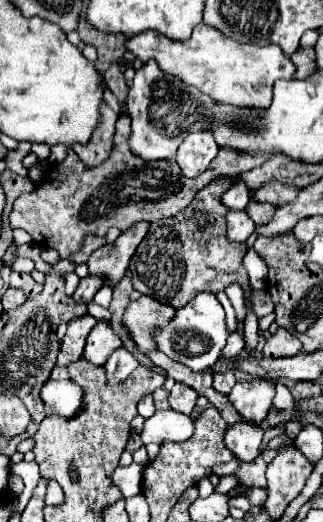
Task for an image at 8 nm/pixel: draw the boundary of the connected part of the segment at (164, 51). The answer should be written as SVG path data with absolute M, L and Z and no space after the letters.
M199 24L193 30L193 38L187 42L175 42L157 32L143 32L129 38L125 50L135 54L143 64L153 58L165 74L183 80L187 86L199 88L215 102L233 106L267 108L271 104L273 82L279 78L293 78L293 62L279 50L279 46L241 44L205 24Z

